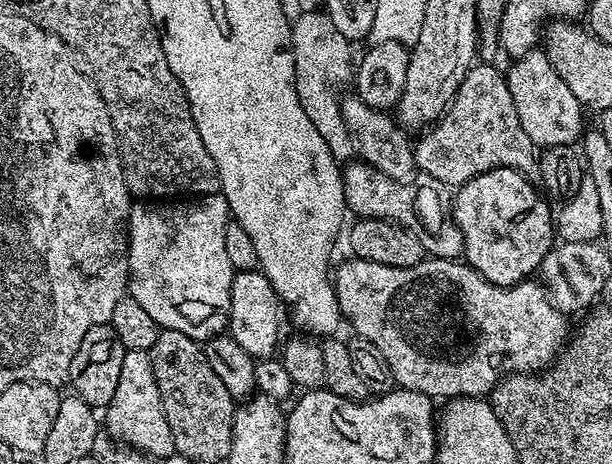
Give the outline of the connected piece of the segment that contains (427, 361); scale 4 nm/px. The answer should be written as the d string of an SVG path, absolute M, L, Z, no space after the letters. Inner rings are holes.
M361 257L347 259L334 269L334 284L338 303L340 304L340 315L345 322L352 324L352 333L357 337L365 337L378 351L382 351L386 363L390 363L390 371L394 375L396 385L401 389L418 391L422 395L433 399L451 399L453 397L484 397L491 394L492 388L502 376L509 373L539 373L548 368L557 357L560 356L566 342L570 337L570 329L564 326L565 314L561 313L552 304L543 284L536 279L525 279L516 285L495 285L490 283L478 271L460 259L445 259L434 257L419 261L414 267L386 267L382 263L370 263Z

